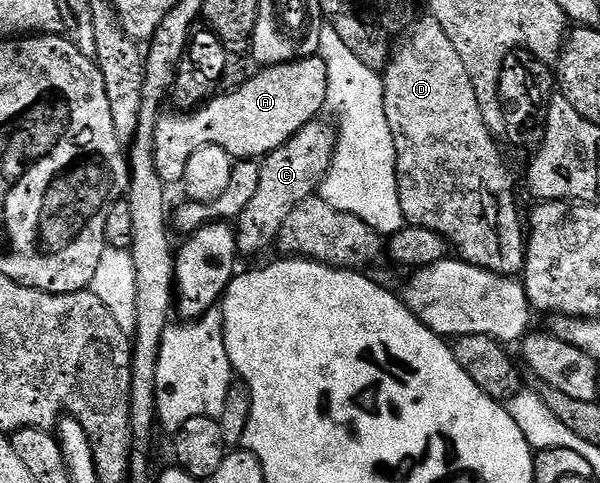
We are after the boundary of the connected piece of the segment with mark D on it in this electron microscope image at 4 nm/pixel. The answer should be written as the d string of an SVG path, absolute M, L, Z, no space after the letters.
M431 16L424 19L408 34L404 43L395 47L394 53L389 57L387 66L383 67L382 77L385 92L386 119L389 120L390 132L393 133L394 148L397 154L397 188L401 201L404 221L409 226L421 226L430 232L438 232L448 241L449 247L458 255L459 261L469 262L483 270L489 270L495 274L501 274L504 278L516 278L524 269L524 252L526 249L526 230L522 225L516 208L516 184L512 180L512 174L504 163L504 154L500 151L497 135L486 128L486 120L482 120L482 108L478 108L478 96L474 96L474 84L470 84L470 75L466 72L466 64L462 64L462 56L458 56L454 44L450 44L450 36L442 32L442 24Z

